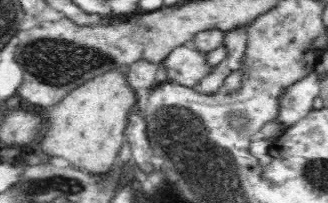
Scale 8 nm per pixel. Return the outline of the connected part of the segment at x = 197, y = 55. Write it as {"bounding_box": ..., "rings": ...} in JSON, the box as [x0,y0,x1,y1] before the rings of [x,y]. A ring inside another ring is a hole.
{"bounding_box":[163,41,209,87],"rings":[[[189,41],[173,49],[163,60],[167,78],[188,87],[197,84],[209,70],[206,54],[199,52]]]}

